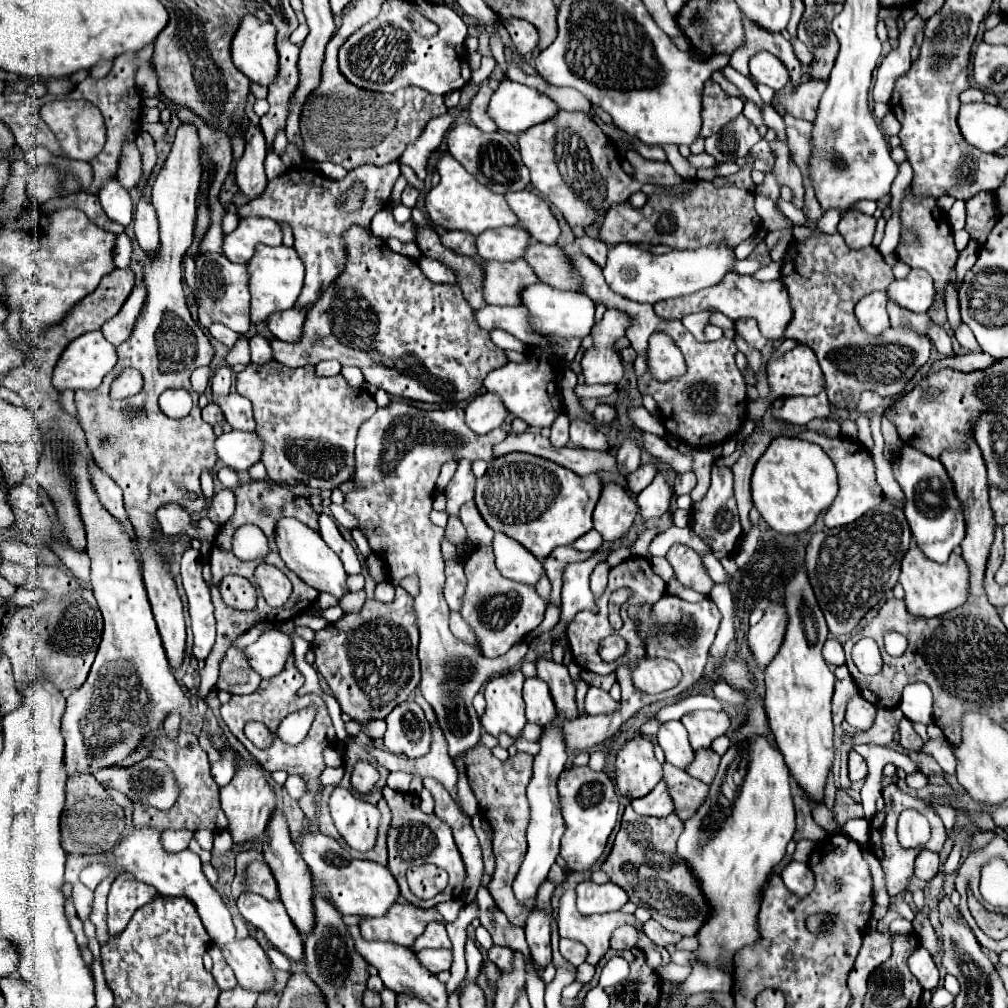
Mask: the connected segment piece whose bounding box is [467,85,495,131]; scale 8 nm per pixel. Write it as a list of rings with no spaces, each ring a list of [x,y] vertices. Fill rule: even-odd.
[[[481,85],[479,93],[471,99],[471,105],[467,109],[469,113],[469,119],[473,125],[477,125],[481,131],[495,131],[495,123],[489,119],[487,115],[487,103],[489,103],[489,97],[491,97],[491,89],[487,85]]]

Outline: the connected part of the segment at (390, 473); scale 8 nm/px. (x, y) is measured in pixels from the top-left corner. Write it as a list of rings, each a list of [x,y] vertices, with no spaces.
[[[393,401],[387,409],[377,409],[377,413],[367,419],[359,427],[357,435],[357,449],[355,449],[355,473],[353,481],[357,483],[357,489],[345,493],[345,503],[343,507],[355,515],[357,519],[357,529],[367,537],[373,553],[379,555],[379,559],[385,563],[387,573],[389,573],[389,583],[399,585],[405,577],[415,575],[419,579],[419,595],[413,601],[413,609],[417,615],[417,627],[421,633],[419,639],[419,661],[421,661],[421,695],[425,701],[433,707],[437,715],[437,723],[447,739],[449,745],[449,755],[461,755],[463,751],[471,749],[473,745],[479,743],[481,737],[481,723],[479,717],[473,709],[473,697],[481,689],[487,679],[493,677],[493,673],[503,673],[519,665],[527,653],[525,643],[517,643],[511,647],[505,655],[497,659],[489,659],[481,655],[473,645],[457,639],[451,629],[449,629],[449,607],[443,599],[443,555],[439,549],[439,543],[445,535],[445,531],[437,525],[431,523],[429,513],[431,513],[431,503],[433,503],[433,493],[435,493],[435,481],[439,477],[439,467],[445,461],[459,461],[461,459],[483,459],[487,463],[493,461],[493,447],[499,445],[507,433],[497,427],[489,431],[487,435],[475,435],[465,423],[463,423],[463,409],[461,407],[451,407],[451,409],[439,409],[439,411],[423,411],[419,407],[407,405]]]

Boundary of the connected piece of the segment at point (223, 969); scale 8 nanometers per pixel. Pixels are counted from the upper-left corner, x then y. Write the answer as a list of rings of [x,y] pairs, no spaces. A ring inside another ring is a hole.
[[[209,947],[209,955],[211,955],[211,959],[213,959],[213,969],[211,969],[211,973],[213,973],[219,989],[221,989],[221,991],[233,989],[233,987],[237,985],[237,979],[235,979],[235,975],[233,975],[231,967],[227,967],[227,963],[225,963],[219,947]]]

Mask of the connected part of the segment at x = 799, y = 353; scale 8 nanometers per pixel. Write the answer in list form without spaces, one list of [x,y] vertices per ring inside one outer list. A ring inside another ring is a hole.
[[[797,345],[791,351],[787,351],[785,355],[771,359],[767,363],[767,375],[769,375],[770,394],[767,398],[759,398],[756,401],[749,401],[747,404],[748,413],[746,418],[753,420],[761,418],[766,412],[766,406],[773,403],[779,397],[797,397],[797,395],[819,395],[821,387],[823,387],[823,373],[821,367],[815,359],[815,353],[807,347],[807,345]]]

